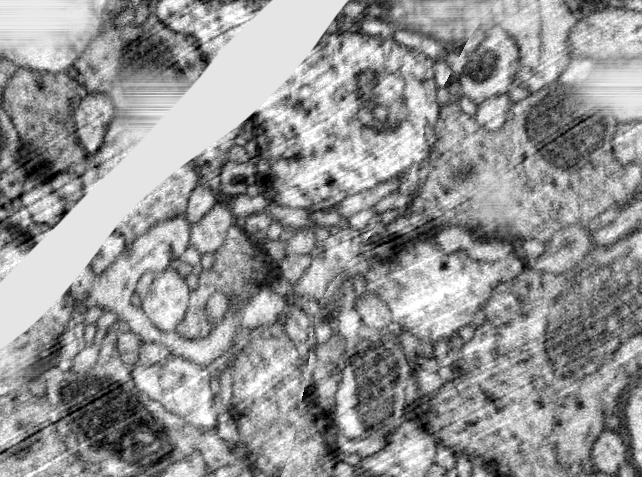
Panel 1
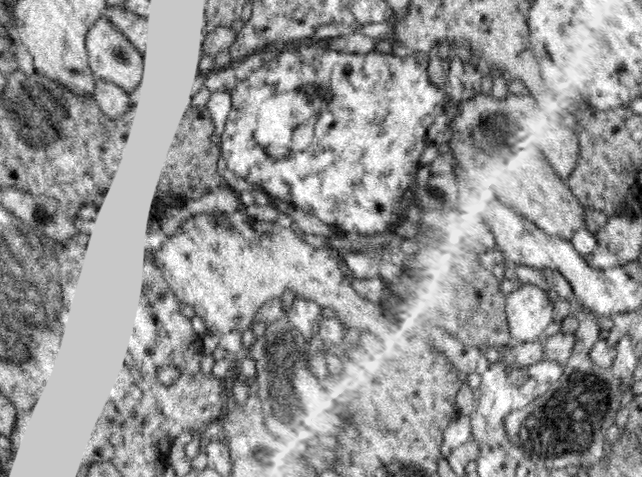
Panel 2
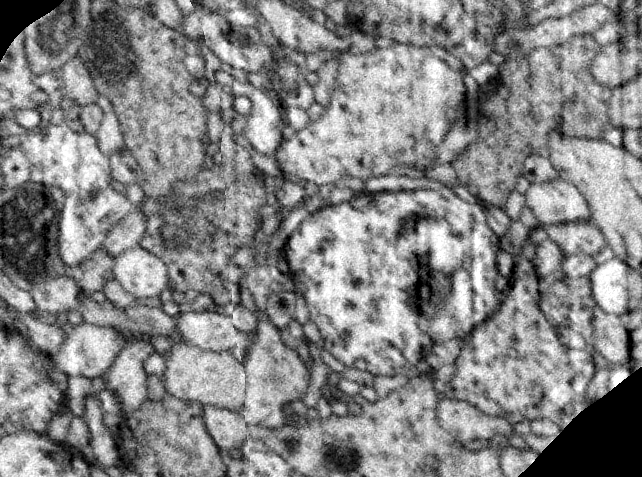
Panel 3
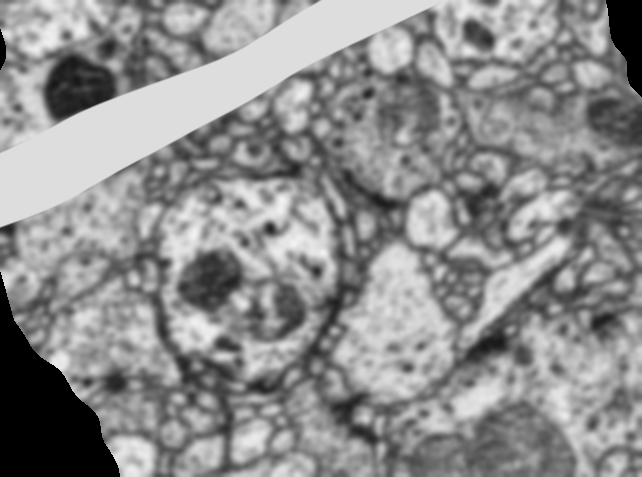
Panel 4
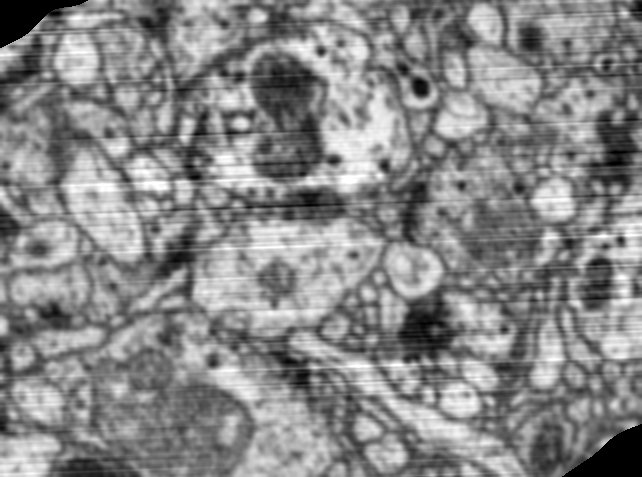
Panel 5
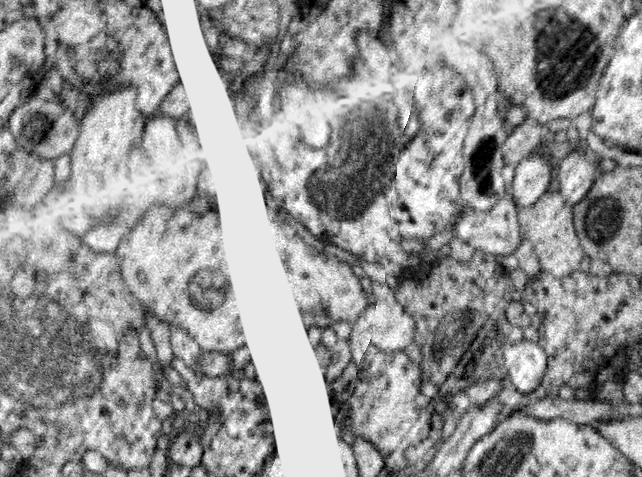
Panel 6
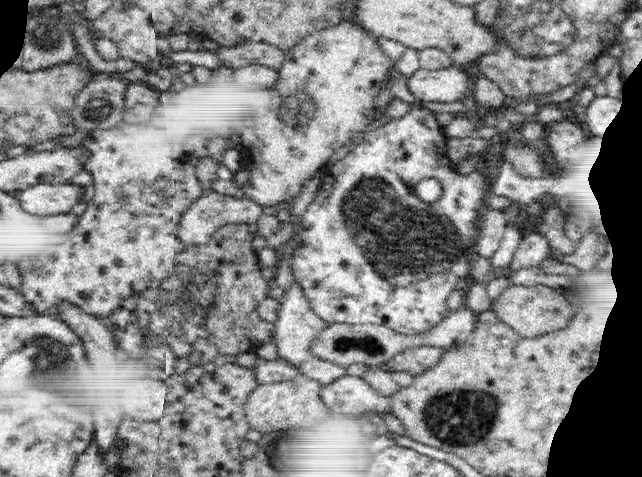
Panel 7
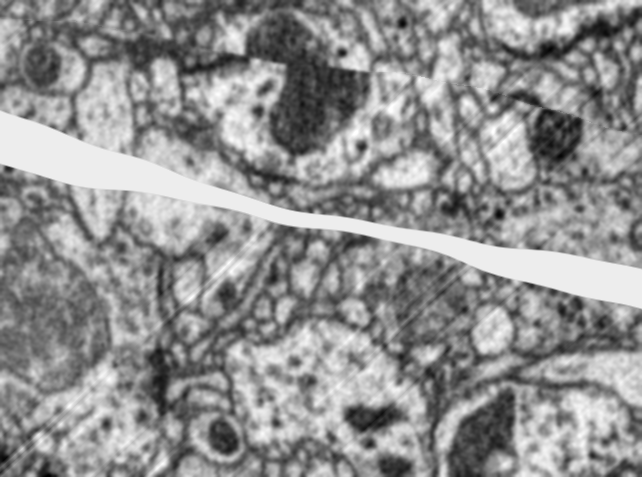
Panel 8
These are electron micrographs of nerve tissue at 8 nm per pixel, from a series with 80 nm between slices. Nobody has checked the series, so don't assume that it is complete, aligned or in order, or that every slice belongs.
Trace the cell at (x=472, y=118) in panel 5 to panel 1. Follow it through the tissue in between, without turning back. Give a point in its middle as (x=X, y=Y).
(x=111, y=291)

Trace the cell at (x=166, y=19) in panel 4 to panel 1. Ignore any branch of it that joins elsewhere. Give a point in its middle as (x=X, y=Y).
(x=90, y=122)

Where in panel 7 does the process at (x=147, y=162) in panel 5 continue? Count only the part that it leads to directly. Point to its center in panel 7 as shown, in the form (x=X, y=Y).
(x=450, y=85)

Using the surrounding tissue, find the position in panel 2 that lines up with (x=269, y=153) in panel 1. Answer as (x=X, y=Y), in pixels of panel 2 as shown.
(x=402, y=170)

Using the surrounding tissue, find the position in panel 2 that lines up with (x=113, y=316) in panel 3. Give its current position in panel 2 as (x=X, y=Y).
(x=580, y=304)

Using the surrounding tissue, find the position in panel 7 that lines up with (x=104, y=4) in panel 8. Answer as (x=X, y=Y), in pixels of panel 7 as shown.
(x=500, y=80)

